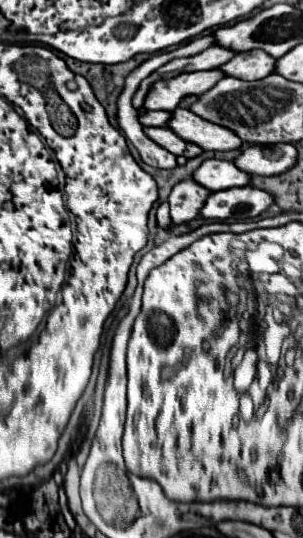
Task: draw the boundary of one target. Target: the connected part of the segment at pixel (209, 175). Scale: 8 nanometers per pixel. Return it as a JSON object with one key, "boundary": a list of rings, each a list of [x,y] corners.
{"boundary":[[[207,159],[193,173],[193,179],[203,187],[213,187],[211,191],[223,191],[231,187],[243,187],[251,183],[251,175],[241,171],[233,161]]]}

